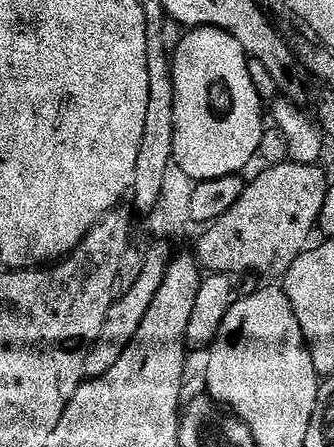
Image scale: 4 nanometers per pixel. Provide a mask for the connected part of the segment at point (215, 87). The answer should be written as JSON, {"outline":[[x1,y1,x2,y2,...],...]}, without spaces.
{"outline":[[192,28,182,34,184,36,180,38,176,48,174,45,171,56,173,94,175,95,174,162,196,182,242,173,244,171,242,168,251,159,254,161,258,157,265,127,265,121,263,121,265,104,263,108,259,88,251,77,252,65,249,63,248,54,241,46,241,42,237,42,237,38,233,38,220,28]]}

